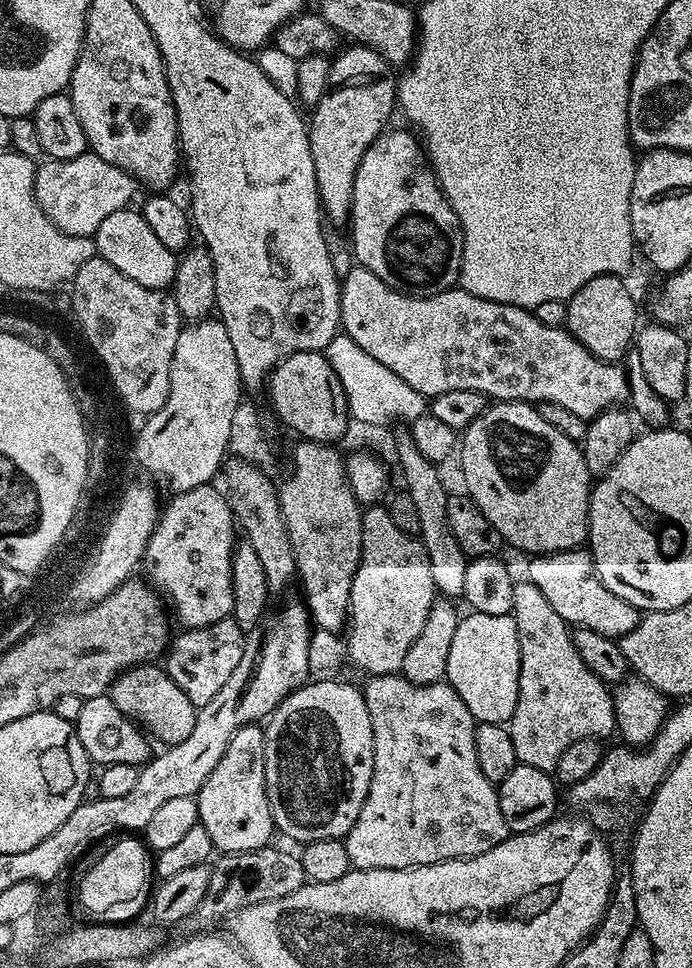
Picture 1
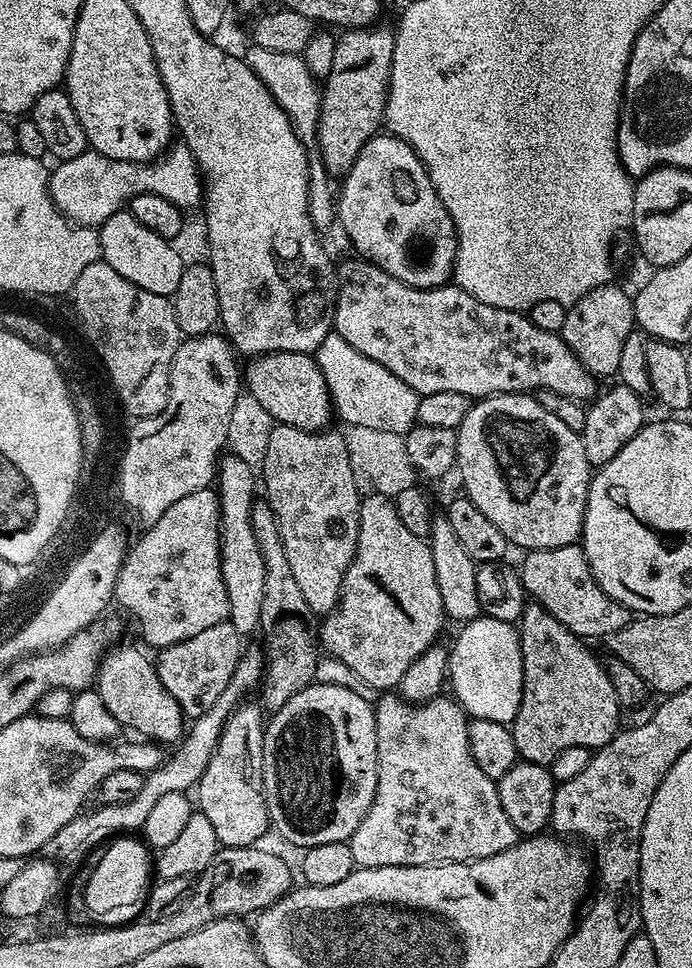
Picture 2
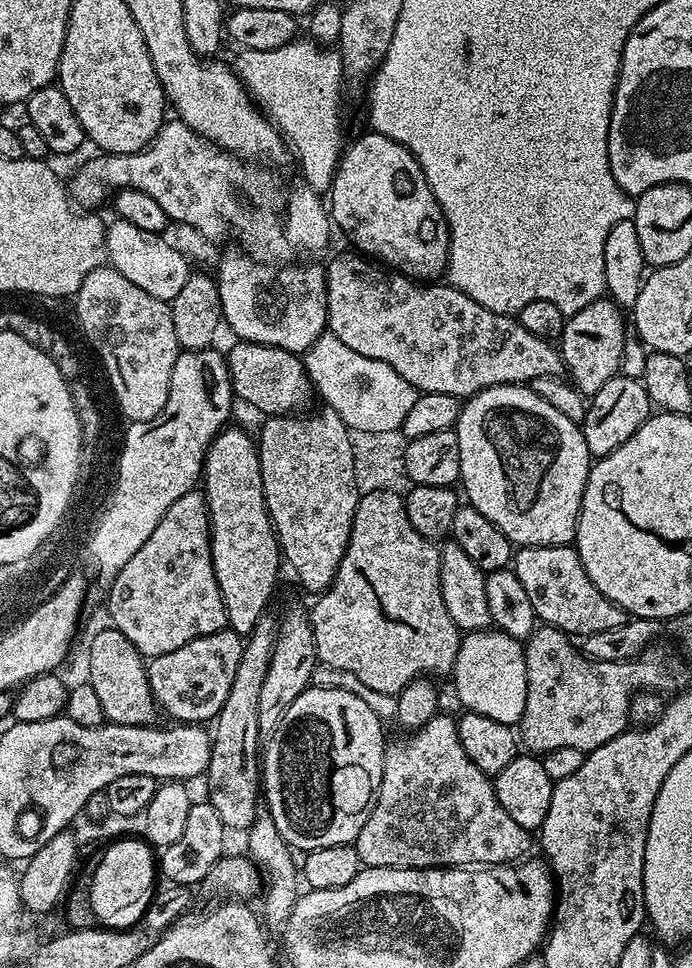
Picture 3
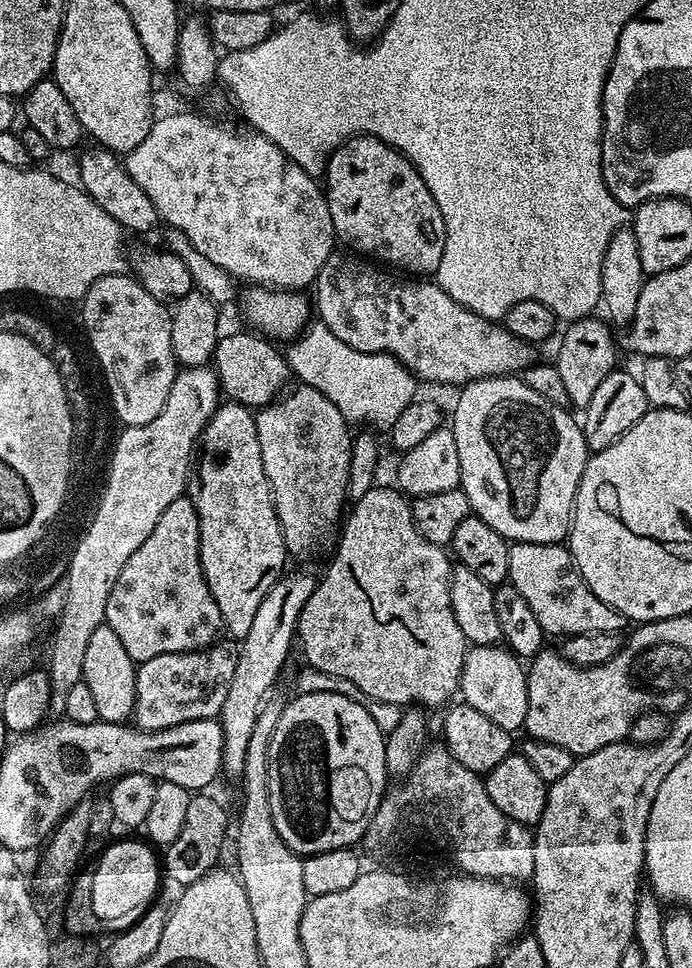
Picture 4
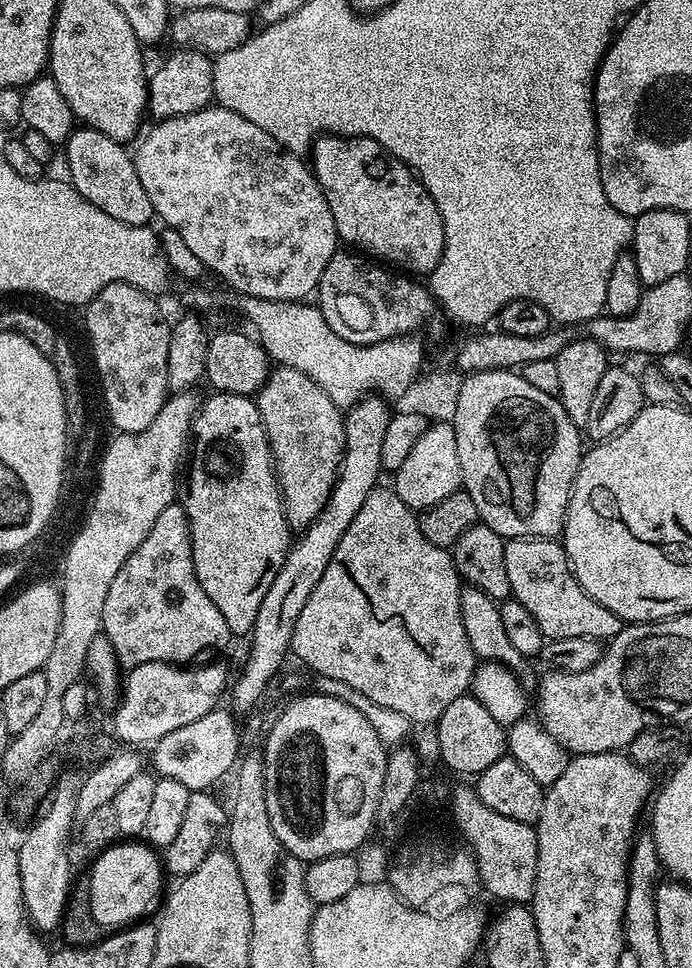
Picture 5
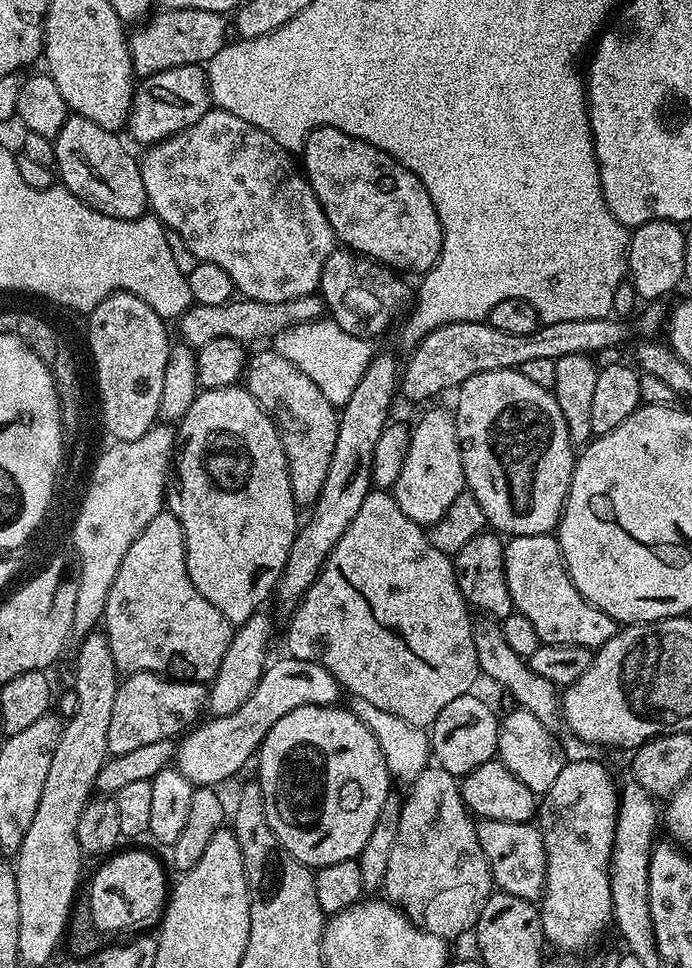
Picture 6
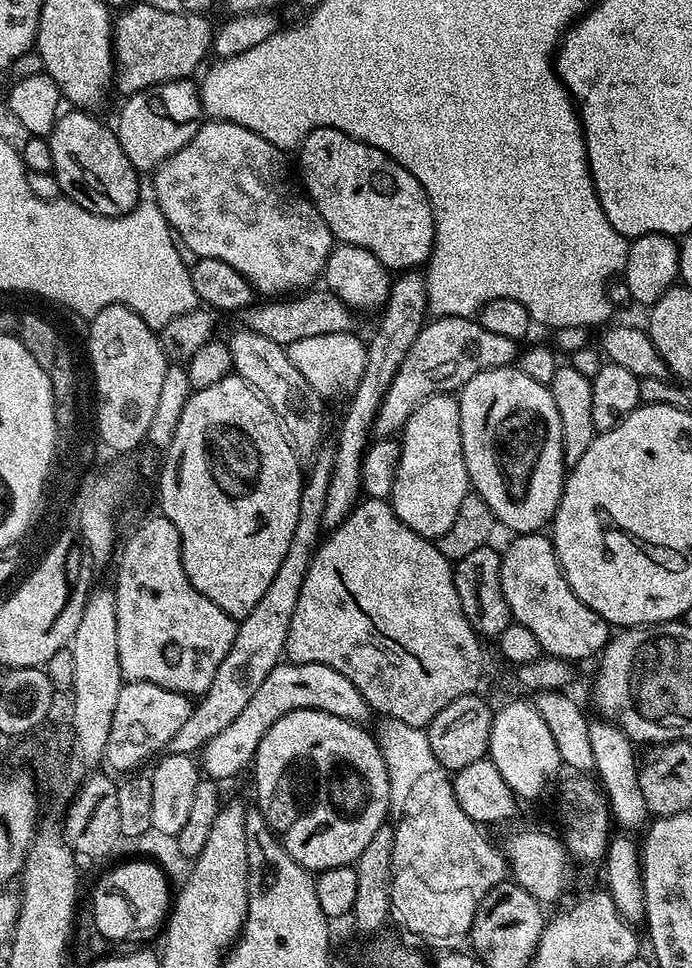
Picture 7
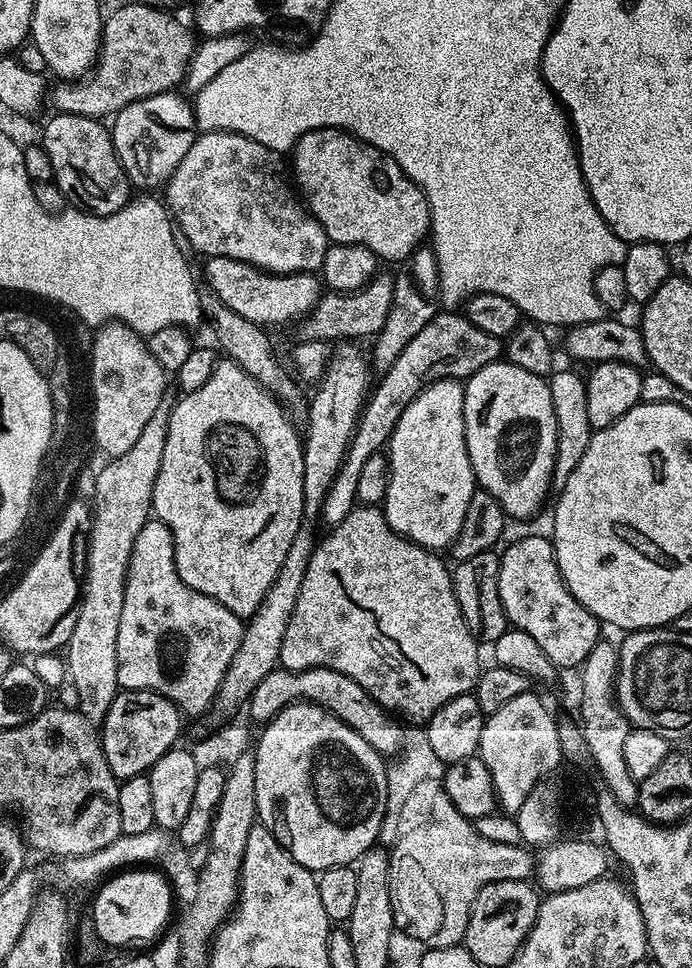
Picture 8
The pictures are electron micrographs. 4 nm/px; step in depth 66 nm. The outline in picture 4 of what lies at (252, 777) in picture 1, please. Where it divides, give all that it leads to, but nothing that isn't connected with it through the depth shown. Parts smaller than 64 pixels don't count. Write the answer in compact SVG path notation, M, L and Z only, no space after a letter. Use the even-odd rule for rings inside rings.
M291 572L281 576L266 598L262 598L262 606L258 606L254 623L250 625L246 638L238 644L238 666L234 666L234 679L230 681L230 691L226 694L226 702L222 702L218 717L224 743L220 766L225 777L238 778L246 766L246 749L250 733L254 731L254 722L258 722L258 710L264 699L277 687L276 679L288 660L288 651L294 648L297 639L296 627L302 606L306 606L310 594L314 594L316 589L317 573Z

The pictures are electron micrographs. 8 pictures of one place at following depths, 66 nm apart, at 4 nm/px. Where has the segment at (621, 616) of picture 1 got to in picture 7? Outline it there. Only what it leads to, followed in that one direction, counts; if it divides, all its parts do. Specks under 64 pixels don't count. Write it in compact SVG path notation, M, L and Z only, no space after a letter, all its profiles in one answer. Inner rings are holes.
M540 532L516 534L511 539L508 549L503 549L500 565L502 594L506 594L506 606L510 606L513 621L533 632L541 653L573 662L599 657L610 639L609 622L574 594L560 569L551 539Z

